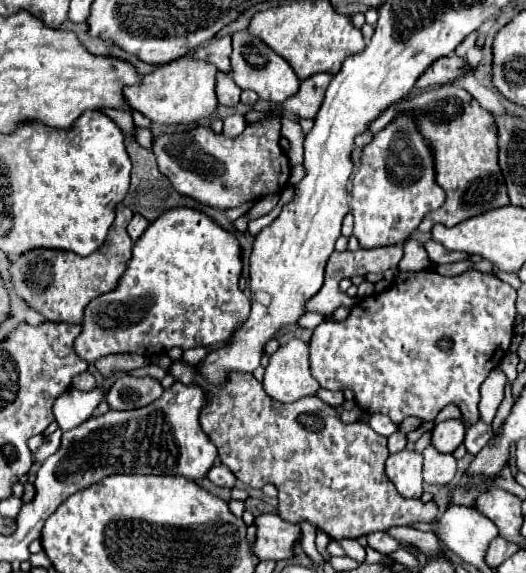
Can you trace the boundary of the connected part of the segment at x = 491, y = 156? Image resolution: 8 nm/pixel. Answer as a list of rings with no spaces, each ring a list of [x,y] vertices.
[[[441,85],[409,97],[399,105],[399,109],[415,111],[423,137],[427,137],[435,149],[437,183],[447,193],[445,203],[421,221],[419,231],[431,231],[435,223],[453,227],[489,209],[509,205],[507,185],[499,167],[499,135],[495,131],[495,117],[483,109],[473,95],[455,85]]]

